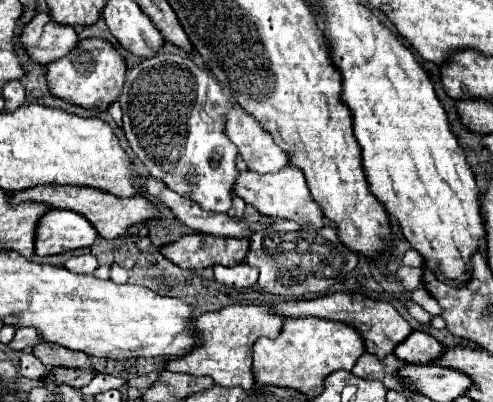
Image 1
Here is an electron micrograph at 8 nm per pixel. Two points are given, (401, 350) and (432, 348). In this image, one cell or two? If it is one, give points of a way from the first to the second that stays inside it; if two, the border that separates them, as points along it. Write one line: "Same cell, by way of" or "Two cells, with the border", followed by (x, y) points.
Same cell, by way of (416, 356)

